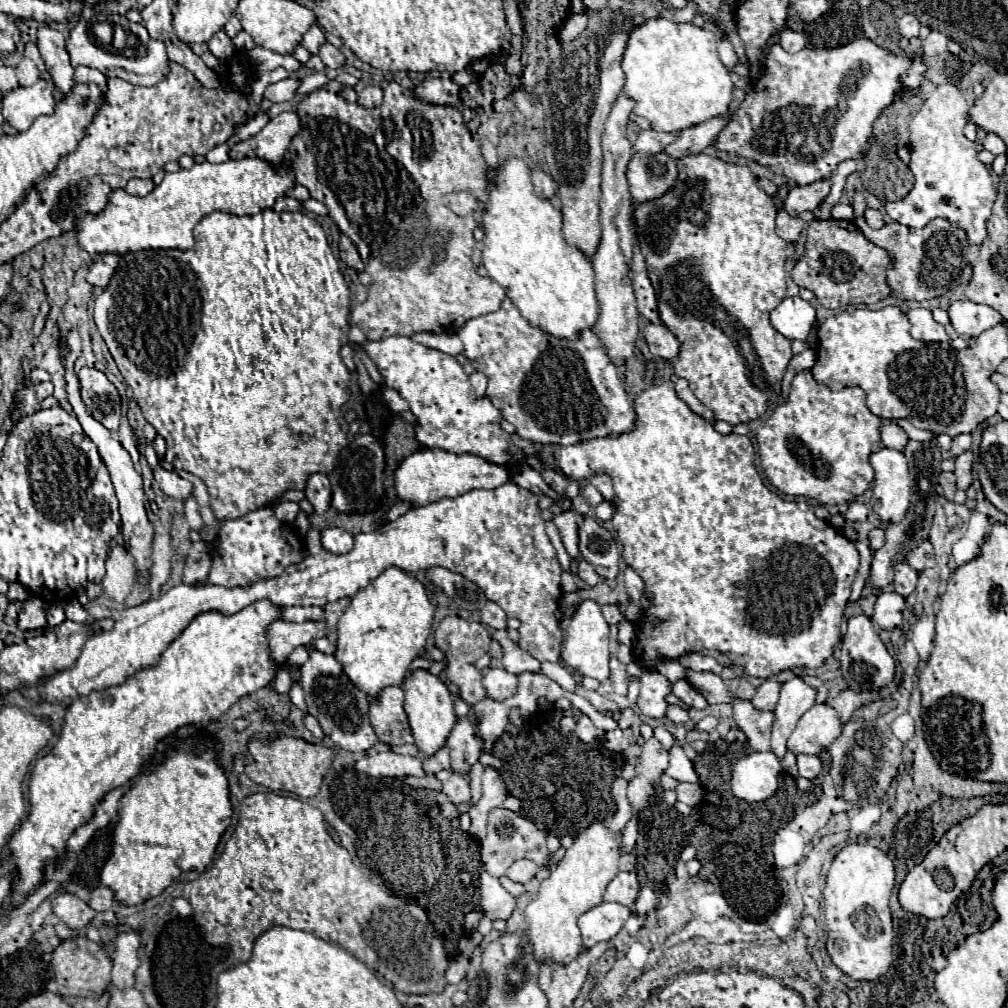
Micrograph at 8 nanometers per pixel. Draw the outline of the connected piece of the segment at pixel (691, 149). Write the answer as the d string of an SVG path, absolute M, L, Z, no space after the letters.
M716 116L716 118L706 120L704 124L686 128L680 132L678 140L668 144L664 150L672 158L684 158L684 156L700 154L706 146L710 146L716 140L716 136L724 130L726 124L728 124L728 116Z

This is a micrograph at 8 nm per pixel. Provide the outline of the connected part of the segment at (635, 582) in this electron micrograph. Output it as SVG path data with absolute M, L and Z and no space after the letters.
M626 568L626 570L624 570L624 584L626 584L626 590L628 590L628 594L632 596L632 600L634 600L634 604L636 604L638 608L648 606L648 600L642 598L644 582L642 582L642 578L640 578L632 568Z

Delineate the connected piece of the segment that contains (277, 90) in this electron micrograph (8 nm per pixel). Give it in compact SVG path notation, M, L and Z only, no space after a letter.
M286 78L286 80L280 80L276 84L270 84L264 92L264 98L270 100L270 102L286 102L286 100L292 100L294 98L294 90L298 88L300 80L294 80L294 78Z

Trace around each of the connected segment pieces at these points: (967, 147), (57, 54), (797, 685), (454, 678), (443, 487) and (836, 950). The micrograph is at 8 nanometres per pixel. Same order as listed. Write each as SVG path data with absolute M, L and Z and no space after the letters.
M954 84L938 86L922 104L910 122L910 170L916 178L912 190L900 202L886 202L892 220L908 228L924 228L934 218L946 218L966 230L970 244L982 244L986 238L986 220L992 212L996 190L988 168L978 160L974 142L962 130L966 126L968 102Z
M48 24L38 28L38 50L48 66L48 72L52 74L52 82L56 84L62 96L68 94L68 90L72 90L74 86L72 82L74 68L68 62L68 52L64 50L64 42L66 42L64 34L50 28Z
M794 676L782 684L780 700L776 704L776 720L772 728L772 752L782 758L786 752L786 740L792 734L800 716L810 710L816 702L816 690L808 686L802 678Z
M446 616L436 632L434 632L434 644L444 652L444 672L450 682L454 682L460 688L460 696L468 704L476 704L486 698L486 692L482 688L482 672L474 666L474 662L488 652L490 646L490 632L480 622L466 622L460 616Z
M420 450L404 458L402 464L396 468L394 488L396 488L396 496L402 502L412 504L412 508L420 508L420 506L434 504L442 498L462 496L476 488L486 488L486 490L498 488L510 482L508 474L510 474L508 470L500 466L492 466L490 462L484 462L484 458L478 458L472 454L450 454L444 450Z
M868 842L842 848L828 870L824 900L828 926L828 954L832 962L854 980L876 980L892 962L892 916L888 898L894 888L894 864L888 854Z

